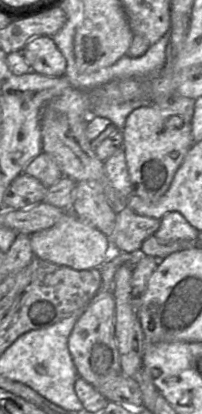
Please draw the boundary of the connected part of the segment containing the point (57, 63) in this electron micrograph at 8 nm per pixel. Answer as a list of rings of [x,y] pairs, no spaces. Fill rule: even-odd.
[[[52,36],[32,38],[22,49],[22,55],[32,72],[40,75],[58,77],[65,74],[66,59],[56,46]]]

